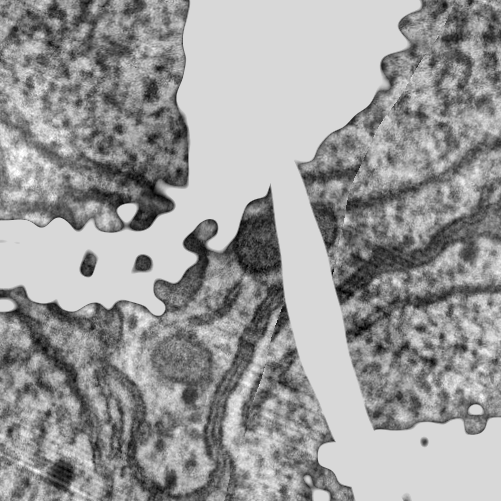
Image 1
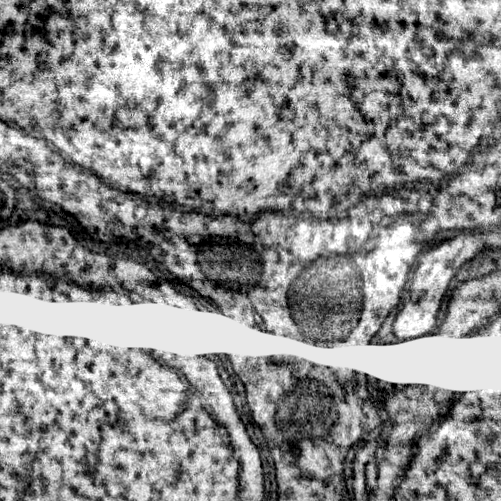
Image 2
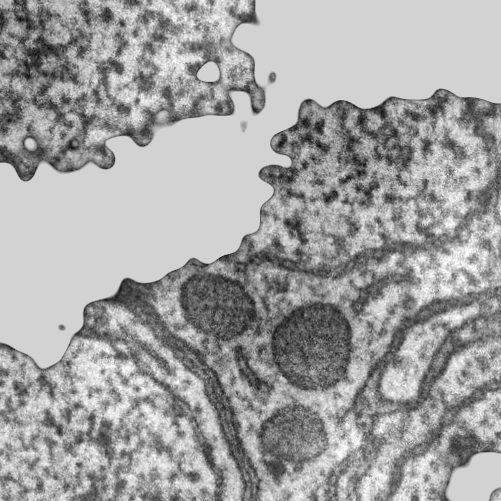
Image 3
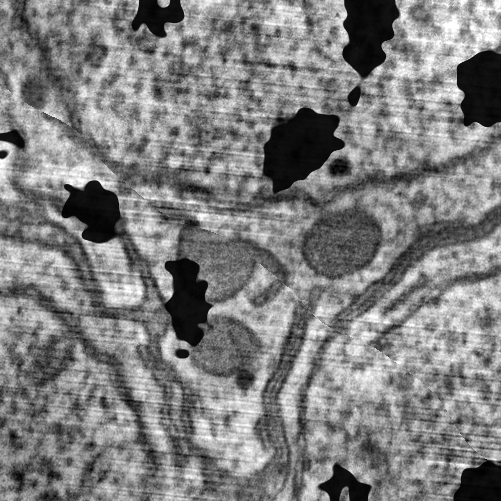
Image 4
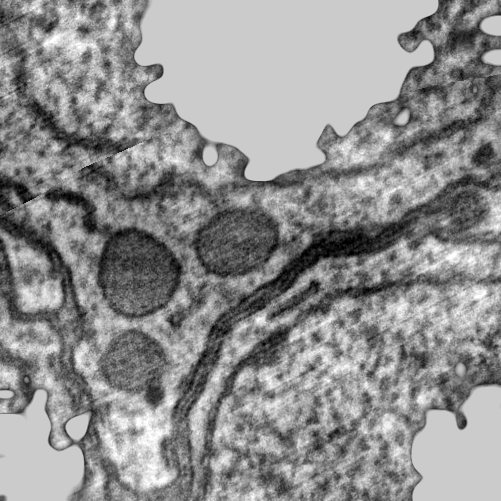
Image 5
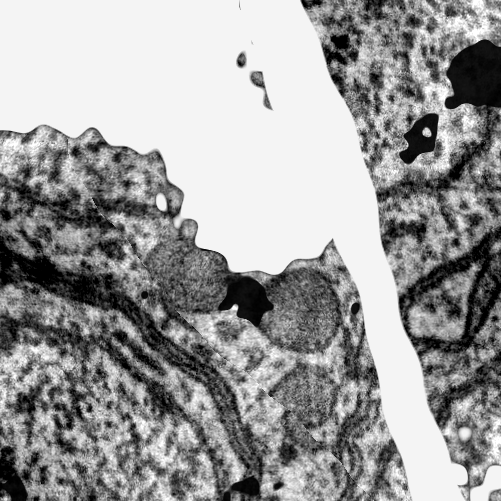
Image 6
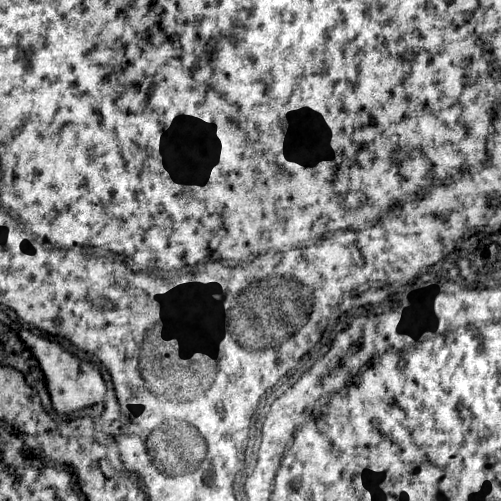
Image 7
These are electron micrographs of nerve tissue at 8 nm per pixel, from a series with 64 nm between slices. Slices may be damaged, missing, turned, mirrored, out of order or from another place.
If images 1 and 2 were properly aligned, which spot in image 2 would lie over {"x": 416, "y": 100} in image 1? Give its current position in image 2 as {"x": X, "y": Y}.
{"x": 108, "y": 98}

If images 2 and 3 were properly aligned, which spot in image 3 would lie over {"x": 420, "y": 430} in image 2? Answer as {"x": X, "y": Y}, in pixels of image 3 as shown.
{"x": 404, "y": 452}

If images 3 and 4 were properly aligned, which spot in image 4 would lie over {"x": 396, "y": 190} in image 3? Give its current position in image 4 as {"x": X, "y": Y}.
{"x": 166, "y": 124}

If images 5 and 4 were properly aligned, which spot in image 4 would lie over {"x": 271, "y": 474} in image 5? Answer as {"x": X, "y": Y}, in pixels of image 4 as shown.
{"x": 367, "y": 445}

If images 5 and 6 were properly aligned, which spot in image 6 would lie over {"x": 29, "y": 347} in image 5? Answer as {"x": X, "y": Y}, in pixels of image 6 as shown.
{"x": 441, "y": 378}

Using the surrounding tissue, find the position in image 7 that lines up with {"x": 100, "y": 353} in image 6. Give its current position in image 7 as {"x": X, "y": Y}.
{"x": 381, "y": 364}

